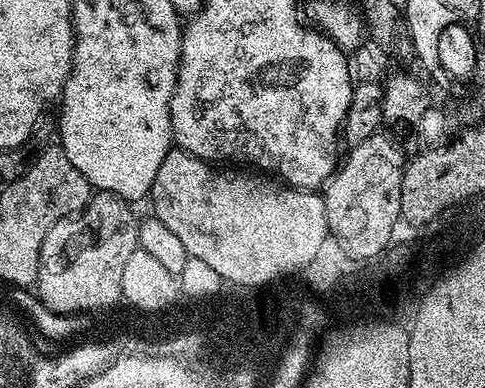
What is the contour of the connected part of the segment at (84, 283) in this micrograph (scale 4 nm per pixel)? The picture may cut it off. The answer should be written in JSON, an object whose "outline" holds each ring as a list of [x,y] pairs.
{"outline":[[[97,192],[90,197],[88,204],[80,214],[75,214],[67,218],[62,218],[60,222],[56,222],[51,228],[51,232],[47,232],[47,240],[43,240],[43,248],[41,249],[41,259],[39,260],[39,272],[35,283],[35,293],[41,299],[41,302],[47,308],[59,314],[88,314],[90,312],[98,312],[97,310],[109,310],[116,302],[122,301],[121,293],[123,292],[123,267],[127,265],[127,260],[131,256],[131,252],[138,250],[137,244],[137,227],[139,218],[133,215],[134,207],[126,202],[117,194],[107,194]]]}

